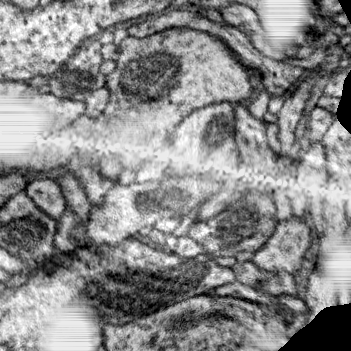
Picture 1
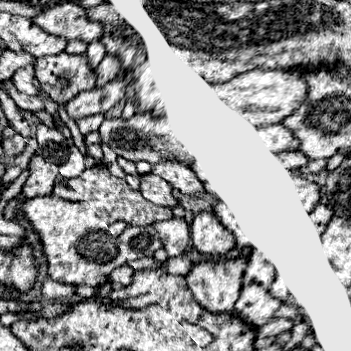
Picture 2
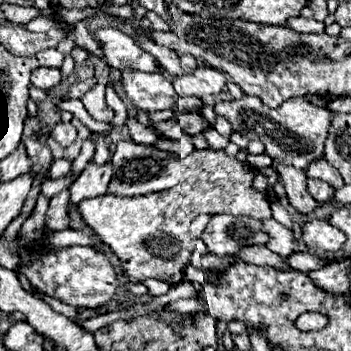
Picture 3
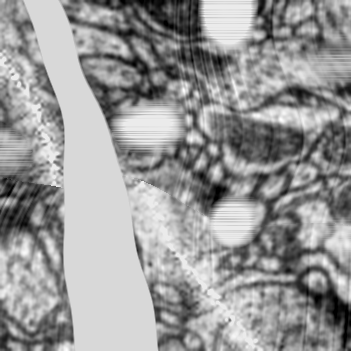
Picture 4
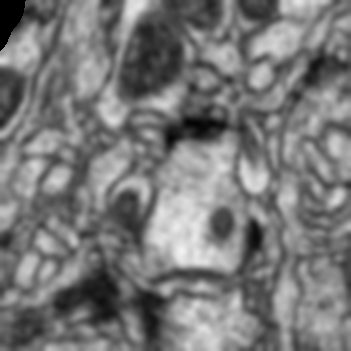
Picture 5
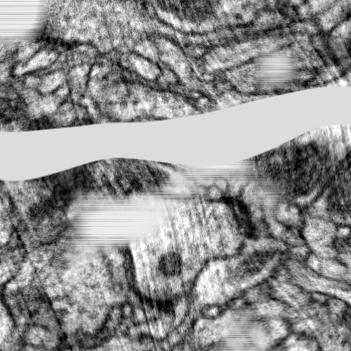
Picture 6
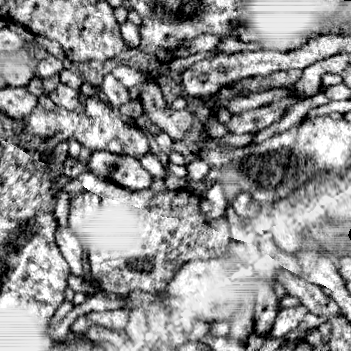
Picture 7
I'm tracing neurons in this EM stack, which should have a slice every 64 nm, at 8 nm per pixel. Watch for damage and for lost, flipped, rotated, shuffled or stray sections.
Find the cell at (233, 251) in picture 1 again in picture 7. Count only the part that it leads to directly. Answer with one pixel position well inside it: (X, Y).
(116, 95)

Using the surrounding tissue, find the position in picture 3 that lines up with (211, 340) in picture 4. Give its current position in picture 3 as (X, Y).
(201, 338)

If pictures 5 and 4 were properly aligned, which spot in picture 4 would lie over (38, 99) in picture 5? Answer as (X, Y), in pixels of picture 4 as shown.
(190, 50)

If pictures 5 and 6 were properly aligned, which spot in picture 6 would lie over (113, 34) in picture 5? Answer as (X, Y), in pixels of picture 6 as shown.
(287, 86)

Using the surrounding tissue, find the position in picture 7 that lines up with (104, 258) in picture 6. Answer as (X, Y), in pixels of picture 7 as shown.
(61, 243)

